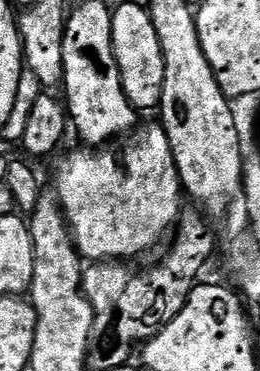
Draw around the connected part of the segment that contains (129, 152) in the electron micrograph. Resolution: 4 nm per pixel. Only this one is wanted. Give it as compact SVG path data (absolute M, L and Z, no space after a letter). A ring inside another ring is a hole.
M154 122L139 136L133 136L113 146L70 152L58 164L52 188L62 203L62 213L70 225L70 234L74 237L74 244L83 261L118 262L130 258L126 256L142 256L149 248L156 247L166 235L166 239L171 235L178 217L184 211L182 180L176 170L172 146L168 146L168 134L161 123Z

